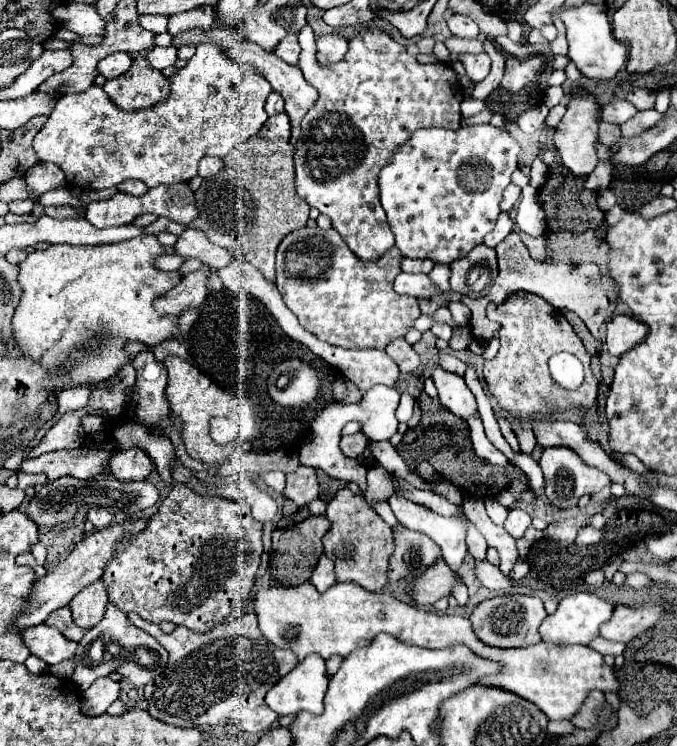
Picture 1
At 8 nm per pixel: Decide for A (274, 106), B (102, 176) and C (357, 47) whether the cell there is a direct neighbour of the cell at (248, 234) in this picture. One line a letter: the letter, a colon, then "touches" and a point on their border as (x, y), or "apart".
A: touches (275, 113)
B: touches (259, 129)
C: touches (293, 179)

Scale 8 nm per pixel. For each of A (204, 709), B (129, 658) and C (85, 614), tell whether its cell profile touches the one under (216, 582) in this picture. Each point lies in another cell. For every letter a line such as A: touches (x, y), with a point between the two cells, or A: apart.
A: touches (198, 630)
B: touches (119, 609)
C: touches (106, 589)

